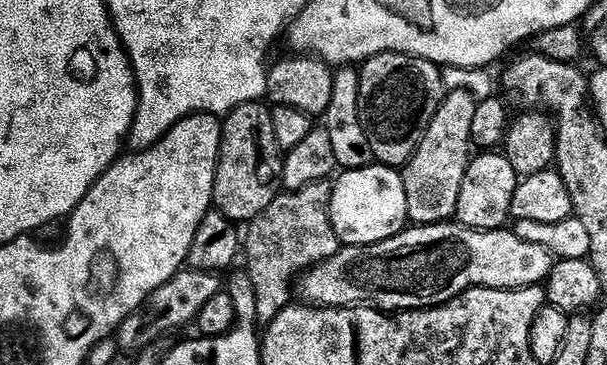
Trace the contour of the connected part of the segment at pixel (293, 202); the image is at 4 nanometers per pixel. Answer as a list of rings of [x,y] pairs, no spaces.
[[[325,181],[309,184],[309,188],[281,192],[266,212],[258,214],[246,227],[245,273],[251,278],[253,292],[257,296],[257,319],[260,323],[272,322],[284,308],[292,305],[291,290],[293,294],[296,279],[311,267],[329,260],[341,248],[331,223],[332,189],[332,183]]]

